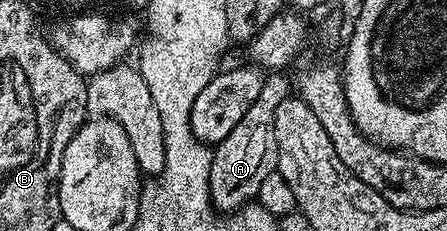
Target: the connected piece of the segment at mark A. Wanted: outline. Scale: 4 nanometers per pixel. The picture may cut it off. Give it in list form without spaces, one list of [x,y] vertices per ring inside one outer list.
[[[283,75],[264,76],[261,95],[235,125],[225,139],[216,144],[211,156],[209,189],[212,205],[218,212],[234,212],[252,202],[259,194],[265,176],[276,172],[279,163],[279,148],[275,135],[277,107],[286,97],[292,96],[293,85]]]

